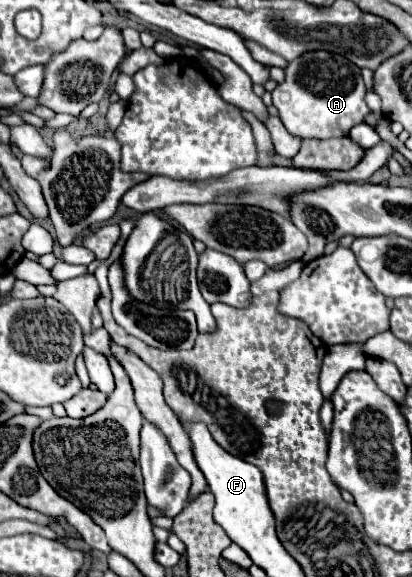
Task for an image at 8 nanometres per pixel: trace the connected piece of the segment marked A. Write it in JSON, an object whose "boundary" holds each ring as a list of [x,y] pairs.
{"boundary":[[[304,52],[296,60],[288,62],[284,68],[286,78],[272,90],[272,102],[278,108],[278,116],[282,124],[288,128],[288,132],[296,138],[342,138],[348,136],[352,126],[364,122],[364,116],[370,112],[370,108],[364,102],[366,86],[360,74],[360,68],[344,62],[342,56],[336,56],[332,52]]]}

